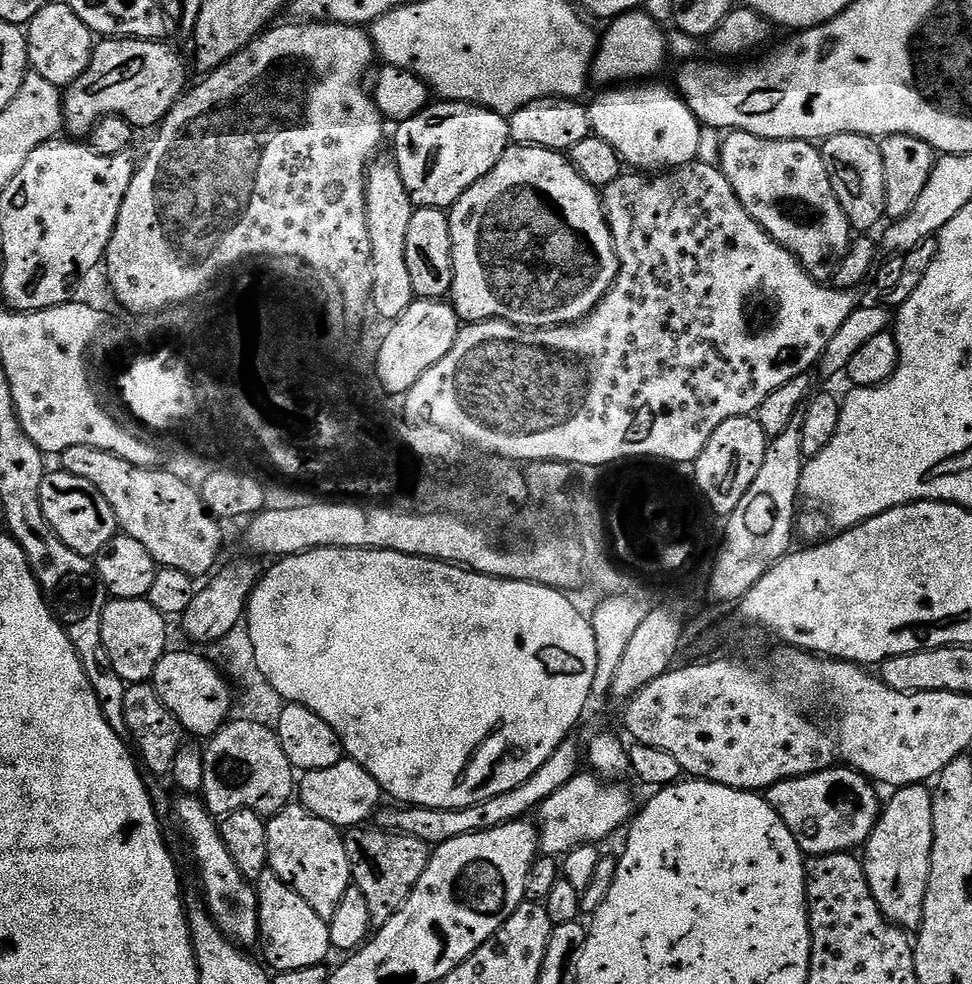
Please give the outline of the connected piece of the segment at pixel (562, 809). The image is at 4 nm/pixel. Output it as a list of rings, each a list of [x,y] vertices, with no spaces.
[[[584,770],[570,782],[566,782],[562,790],[554,790],[550,798],[541,802],[539,816],[540,852],[560,858],[583,844],[599,845],[600,840],[614,835],[620,827],[623,829],[633,819],[634,807],[632,808],[631,794],[620,782],[605,782],[591,771]]]

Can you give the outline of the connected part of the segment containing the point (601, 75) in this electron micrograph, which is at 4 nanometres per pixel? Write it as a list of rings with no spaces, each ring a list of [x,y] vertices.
[[[644,10],[626,12],[623,16],[615,17],[609,24],[612,25],[599,37],[596,56],[592,59],[591,83],[604,84],[600,86],[620,86],[625,82],[644,82],[655,77],[652,75],[663,66],[664,59],[669,59],[670,56],[666,32],[663,32],[665,29],[662,24],[648,16]]]

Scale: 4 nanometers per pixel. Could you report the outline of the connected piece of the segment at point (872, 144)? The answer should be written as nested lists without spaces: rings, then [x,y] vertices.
[[[847,132],[823,141],[820,156],[826,162],[830,186],[834,186],[838,206],[842,206],[853,233],[871,233],[871,228],[885,219],[886,210],[886,170],[882,167],[879,143],[871,136]]]

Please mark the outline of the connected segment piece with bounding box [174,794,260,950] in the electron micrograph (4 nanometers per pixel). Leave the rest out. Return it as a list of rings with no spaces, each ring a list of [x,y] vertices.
[[[184,794],[174,804],[174,816],[192,847],[192,856],[196,859],[196,868],[200,871],[200,884],[204,887],[203,903],[212,915],[220,932],[234,944],[248,950],[259,941],[260,919],[258,918],[258,898],[253,881],[246,879],[242,870],[234,866],[234,858],[230,858],[230,850],[226,850],[226,842],[220,836],[220,824],[217,817],[209,812],[203,799],[196,794]]]

